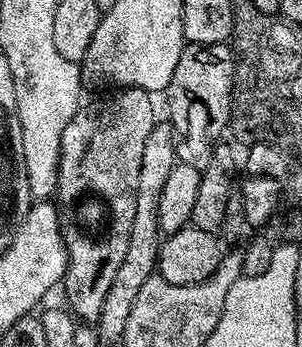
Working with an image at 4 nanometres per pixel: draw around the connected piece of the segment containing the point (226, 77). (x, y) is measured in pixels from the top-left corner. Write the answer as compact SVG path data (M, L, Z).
M187 43L180 54L180 62L176 62L176 70L165 97L166 108L170 111L169 123L173 124L175 133L188 130L188 110L198 105L206 113L211 137L221 137L218 135L225 133L230 123L230 95L233 92L233 51L226 44Z

